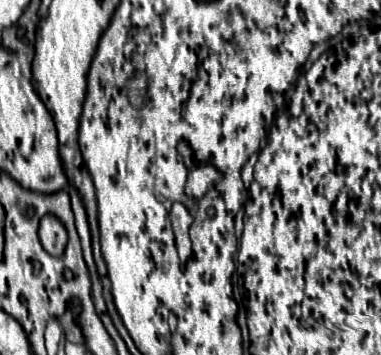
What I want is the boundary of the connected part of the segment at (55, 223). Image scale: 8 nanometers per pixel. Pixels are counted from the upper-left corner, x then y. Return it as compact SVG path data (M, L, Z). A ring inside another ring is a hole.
M47 213L41 223L39 223L39 239L43 249L53 255L53 257L61 257L67 245L67 231L65 225L51 213Z

